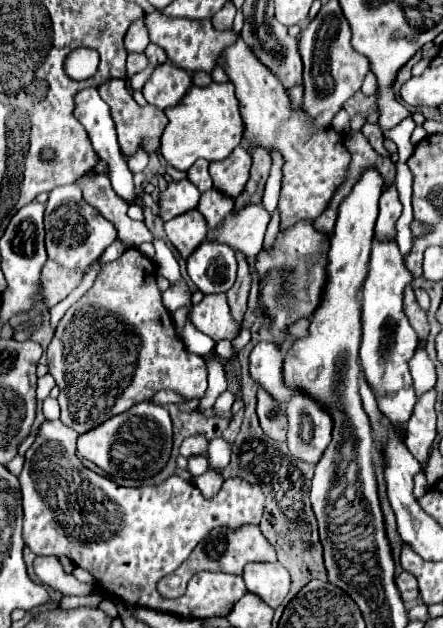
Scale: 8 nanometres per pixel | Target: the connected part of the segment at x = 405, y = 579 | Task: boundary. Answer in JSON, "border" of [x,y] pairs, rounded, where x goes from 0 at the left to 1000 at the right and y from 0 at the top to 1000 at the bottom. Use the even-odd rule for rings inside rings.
{"border":[[[907,911],[907,914],[894,920],[894,933],[898,933],[903,943],[916,943],[916,939],[944,936],[944,927],[939,927],[939,920],[935,920],[926,911]]]}

